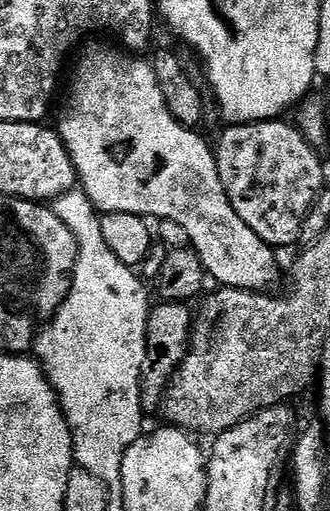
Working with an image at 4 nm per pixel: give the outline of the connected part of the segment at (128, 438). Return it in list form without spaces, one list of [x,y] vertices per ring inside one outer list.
[[[72,189],[53,199],[52,209],[57,218],[74,233],[76,257],[66,296],[58,305],[57,312],[47,321],[50,323],[43,330],[41,327],[37,331],[32,354],[61,401],[62,415],[70,425],[70,434],[74,437],[75,463],[81,469],[92,472],[101,482],[118,484],[122,480],[126,450],[144,434],[142,365],[146,321],[152,302],[146,299],[143,279],[131,267],[120,264],[112,252],[108,252],[108,244],[104,244],[104,236],[100,232],[99,211],[94,209],[81,189]]]

